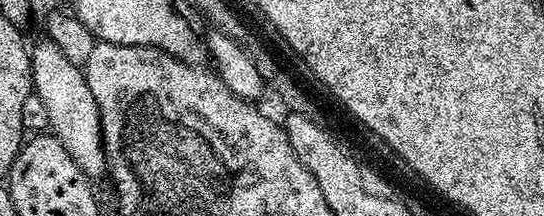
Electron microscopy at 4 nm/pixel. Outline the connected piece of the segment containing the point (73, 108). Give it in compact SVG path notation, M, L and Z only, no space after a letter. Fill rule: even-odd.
M47 36L41 37L41 42L31 43L32 56L32 88L35 94L42 96L42 104L46 104L46 112L50 116L50 130L56 139L70 152L74 164L89 180L97 180L104 174L104 138L105 127L102 125L102 106L96 96L96 91L86 80L83 69L75 66L66 56L62 56L58 44L54 44Z

